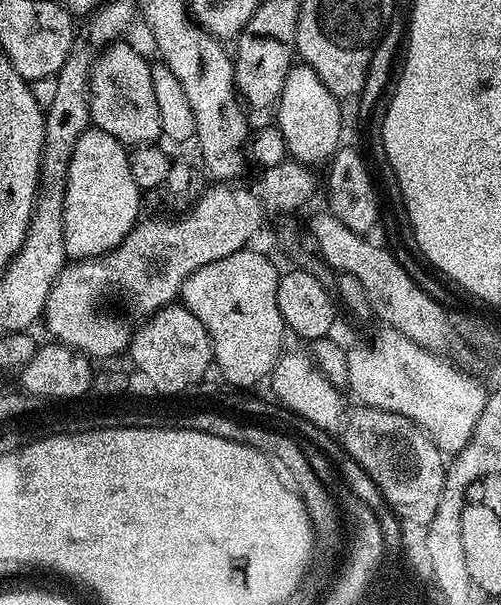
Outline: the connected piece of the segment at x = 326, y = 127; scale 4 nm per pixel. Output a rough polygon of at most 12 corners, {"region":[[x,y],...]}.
{"region":[[293,65],[275,104],[288,154],[327,164],[340,150],[341,100]]}

